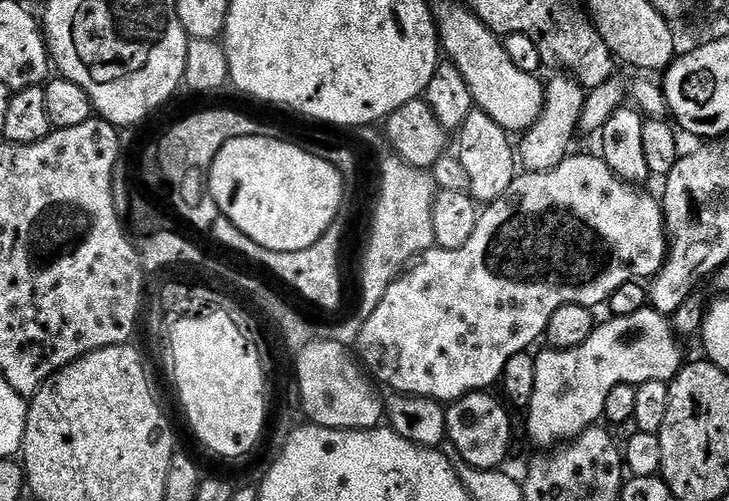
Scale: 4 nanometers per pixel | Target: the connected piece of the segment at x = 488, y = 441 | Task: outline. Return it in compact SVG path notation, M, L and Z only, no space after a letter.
M491 391L471 392L451 401L446 408L446 440L456 447L458 454L475 468L499 469L500 464L510 455L512 444L512 420L508 412L492 397Z

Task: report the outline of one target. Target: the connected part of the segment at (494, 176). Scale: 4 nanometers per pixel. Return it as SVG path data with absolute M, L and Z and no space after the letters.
M473 110L466 122L462 122L457 136L460 137L456 140L455 151L462 162L462 170L466 172L467 191L472 199L491 202L506 194L510 182L518 175L518 152L514 147L513 137L505 128L498 126L494 118L479 110Z

